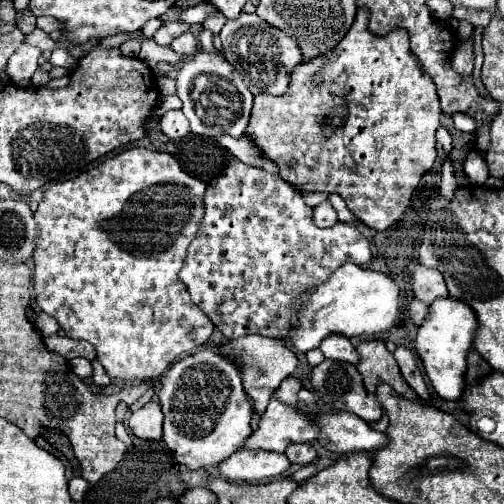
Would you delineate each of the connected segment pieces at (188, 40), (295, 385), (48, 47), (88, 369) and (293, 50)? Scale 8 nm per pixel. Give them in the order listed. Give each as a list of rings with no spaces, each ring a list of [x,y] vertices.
[[[186,32],[186,34],[178,36],[178,38],[172,42],[170,48],[176,50],[178,54],[184,54],[184,56],[192,58],[192,56],[198,52],[198,38],[196,38],[192,32]]]
[[[288,376],[282,380],[276,396],[280,396],[286,404],[298,404],[298,392],[302,387],[302,382],[296,376]]]
[[[36,28],[32,34],[26,36],[26,42],[28,42],[28,44],[34,44],[34,46],[40,48],[42,52],[52,52],[54,48],[58,47],[56,42],[54,42],[48,34],[44,34],[44,32],[38,30],[38,28]]]
[[[74,358],[74,360],[70,360],[70,366],[72,366],[72,372],[74,372],[78,378],[82,378],[82,380],[86,380],[86,378],[92,376],[92,366],[90,366],[90,362],[84,360],[84,358]]]
[[[242,12],[236,20],[228,20],[220,32],[220,40],[226,60],[238,70],[252,94],[282,96],[288,86],[288,74],[296,64],[302,62],[302,54],[296,42],[282,30],[272,28],[270,24],[260,20],[256,14]]]

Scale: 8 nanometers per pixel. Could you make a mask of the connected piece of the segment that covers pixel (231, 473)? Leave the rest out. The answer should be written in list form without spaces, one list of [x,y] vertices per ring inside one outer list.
[[[248,448],[238,450],[230,458],[216,464],[218,472],[230,482],[266,480],[266,478],[284,474],[288,470],[288,466],[290,466],[290,462],[288,462],[286,454],[268,452],[268,450],[248,450]]]

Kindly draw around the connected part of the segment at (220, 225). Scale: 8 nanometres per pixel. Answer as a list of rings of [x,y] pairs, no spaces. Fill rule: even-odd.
[[[232,160],[228,164],[228,168],[224,170],[224,174],[220,174],[216,180],[212,180],[208,184],[208,192],[204,196],[204,204],[206,204],[206,214],[204,218],[200,220],[200,228],[198,228],[198,234],[194,238],[194,242],[190,244],[188,248],[188,256],[186,256],[186,262],[184,262],[184,268],[180,272],[180,278],[184,278],[184,284],[192,296],[192,302],[206,312],[206,316],[212,320],[212,324],[228,338],[228,340],[236,340],[236,338],[242,338],[242,336],[248,336],[248,334],[262,334],[262,336],[270,336],[270,338],[284,338],[288,336],[288,332],[292,332],[292,328],[296,328],[296,318],[298,318],[298,308],[300,308],[300,296],[304,296],[304,292],[312,292],[312,288],[316,288],[318,284],[324,284],[332,272],[336,268],[340,268],[342,264],[346,264],[348,260],[354,262],[354,264],[368,264],[372,260],[372,240],[364,238],[362,232],[354,226],[354,224],[348,224],[348,222],[336,222],[334,226],[330,228],[316,228],[312,224],[312,208],[308,208],[300,196],[300,192],[296,192],[288,182],[284,182],[282,178],[278,176],[272,176],[268,174],[266,170],[260,170],[260,168],[252,168],[248,164],[242,164],[240,160]]]

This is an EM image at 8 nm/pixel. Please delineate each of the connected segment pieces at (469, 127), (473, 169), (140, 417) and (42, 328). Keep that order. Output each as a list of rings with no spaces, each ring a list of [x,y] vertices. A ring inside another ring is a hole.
[[[456,112],[456,114],[452,114],[452,118],[454,118],[454,128],[456,130],[462,130],[462,132],[474,132],[476,130],[476,118],[474,116]]]
[[[471,150],[464,161],[464,171],[472,185],[483,185],[489,177],[489,170],[486,162],[482,162],[482,156]]]
[[[150,400],[140,410],[132,412],[128,418],[128,428],[134,436],[142,440],[162,438],[162,408],[158,400]]]
[[[38,312],[34,326],[42,336],[54,336],[58,332],[58,328],[60,328],[58,322],[54,318],[50,318],[48,314],[44,314],[44,312]]]

